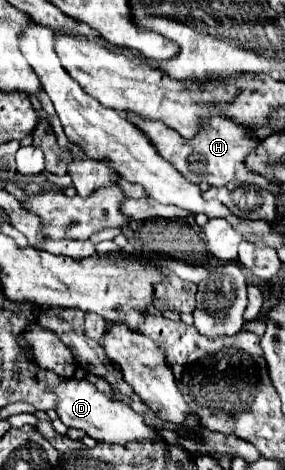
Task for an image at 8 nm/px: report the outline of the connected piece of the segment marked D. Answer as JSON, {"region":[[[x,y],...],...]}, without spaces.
{"region":[[[70,379],[64,385],[58,385],[54,389],[56,399],[58,399],[58,417],[60,421],[70,427],[70,429],[80,429],[86,435],[94,437],[96,441],[102,443],[118,443],[118,445],[126,445],[130,441],[162,441],[158,437],[158,433],[150,427],[146,427],[146,423],[142,421],[142,415],[138,415],[136,411],[132,411],[126,403],[118,401],[118,399],[110,399],[104,393],[96,391],[94,385],[90,385],[88,381],[74,381]]]}

